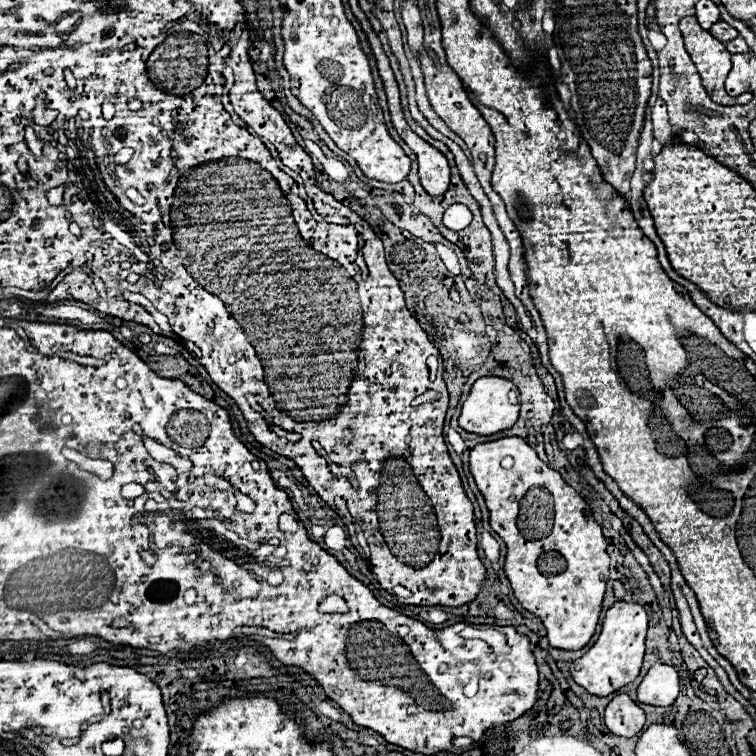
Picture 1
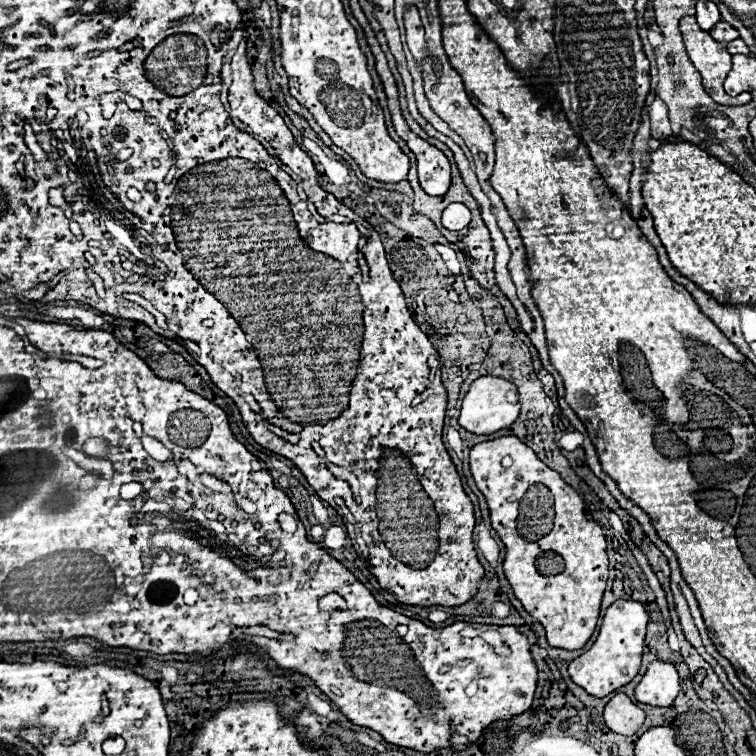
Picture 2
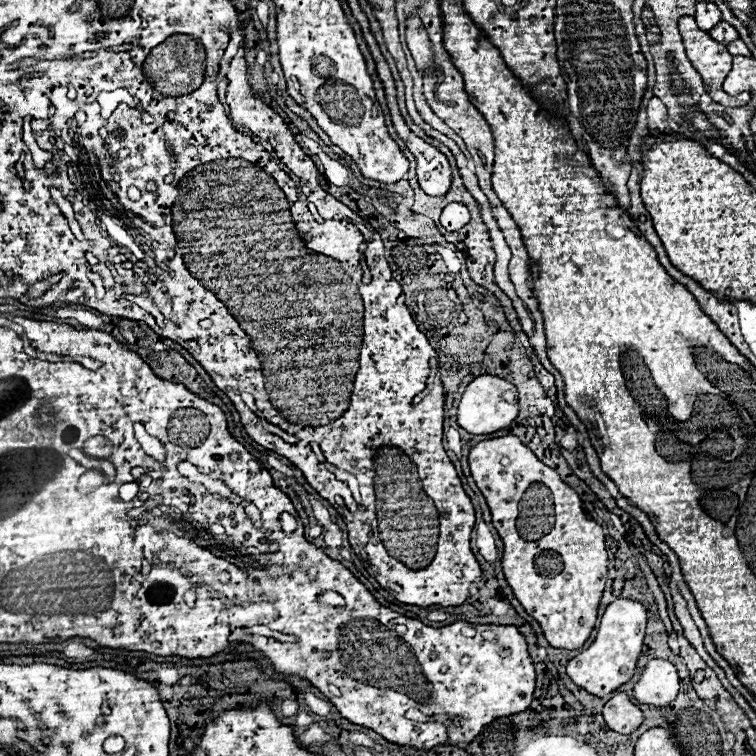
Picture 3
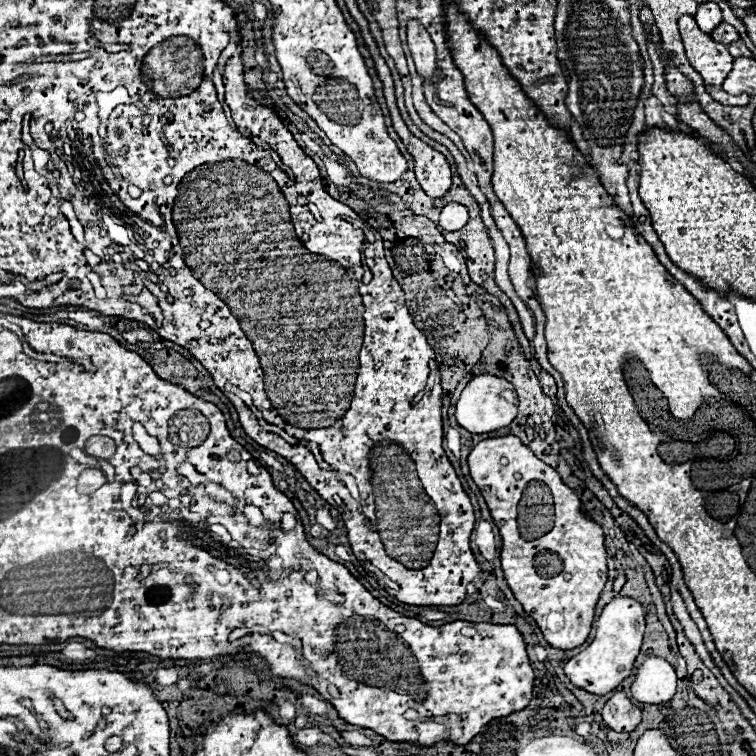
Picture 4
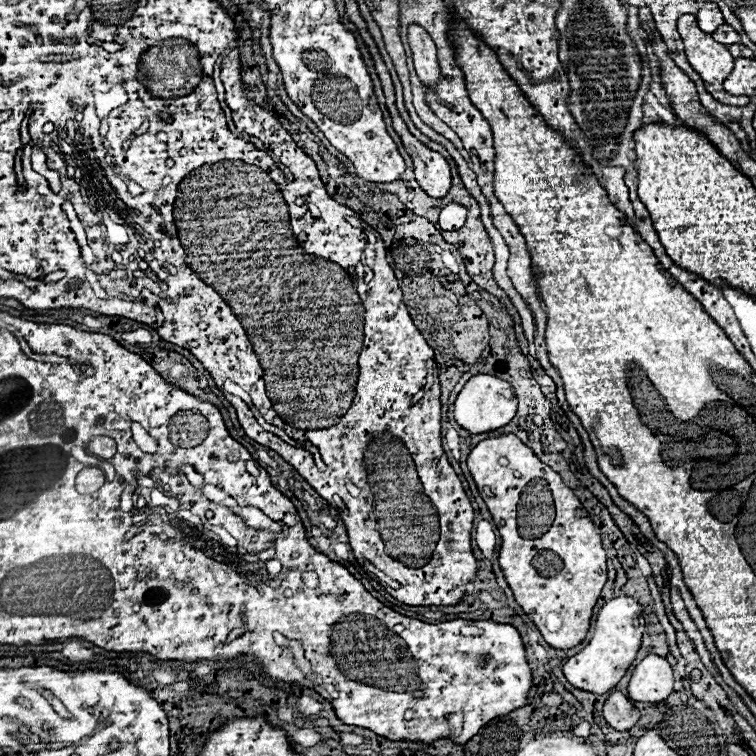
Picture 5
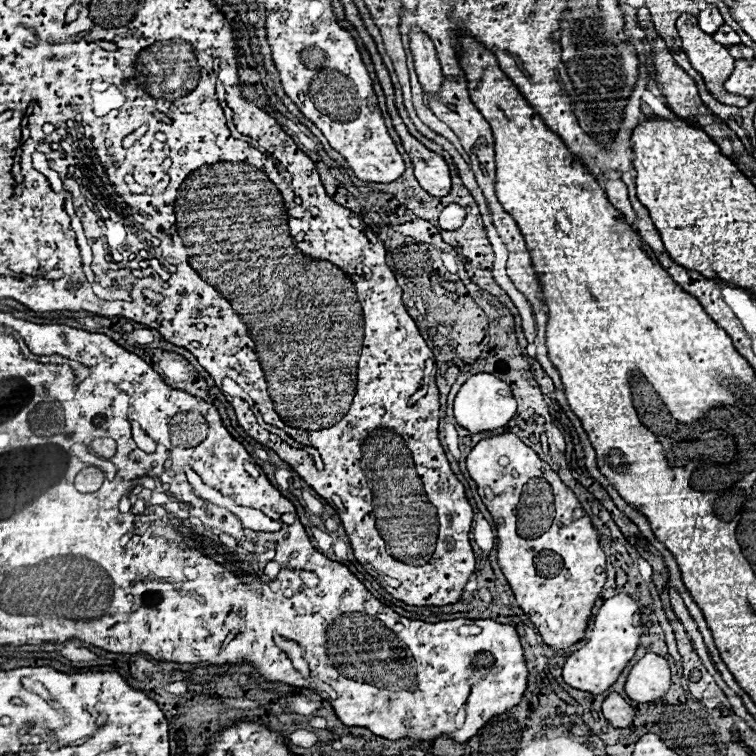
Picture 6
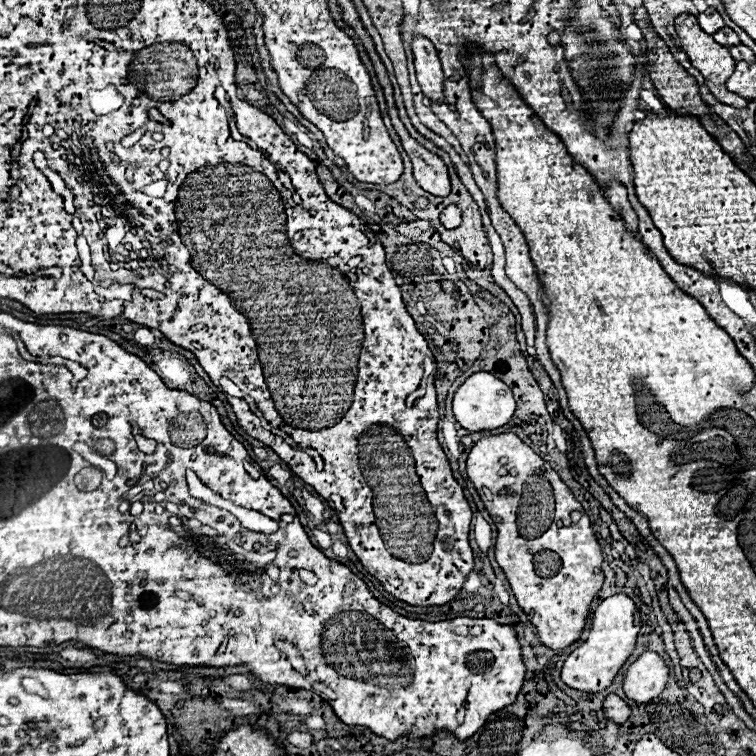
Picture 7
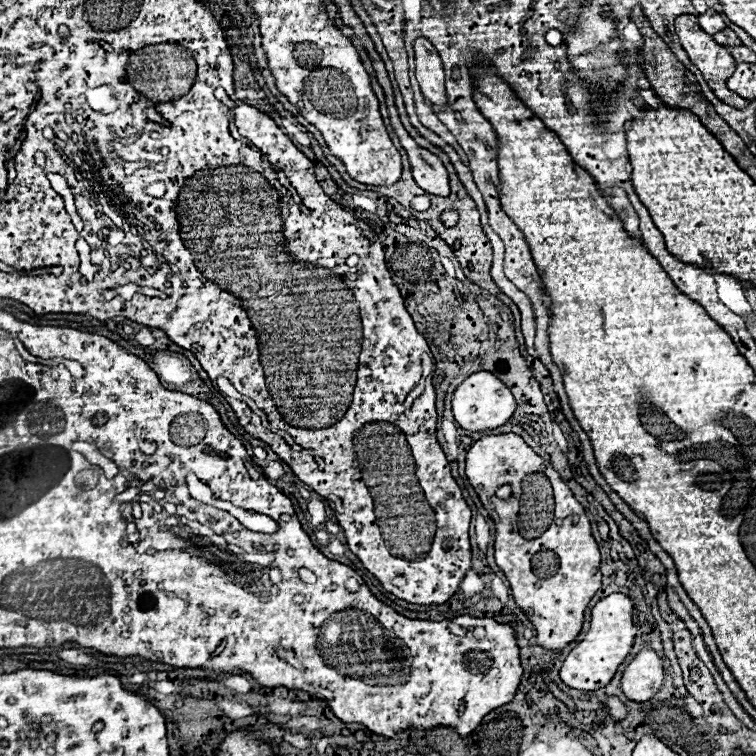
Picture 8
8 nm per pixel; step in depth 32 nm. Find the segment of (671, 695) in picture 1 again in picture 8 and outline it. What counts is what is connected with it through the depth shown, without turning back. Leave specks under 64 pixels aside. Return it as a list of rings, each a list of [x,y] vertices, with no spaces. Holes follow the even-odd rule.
[[[644,648],[634,656],[622,674],[622,692],[628,700],[646,702],[650,700],[664,682],[662,660],[652,648]]]

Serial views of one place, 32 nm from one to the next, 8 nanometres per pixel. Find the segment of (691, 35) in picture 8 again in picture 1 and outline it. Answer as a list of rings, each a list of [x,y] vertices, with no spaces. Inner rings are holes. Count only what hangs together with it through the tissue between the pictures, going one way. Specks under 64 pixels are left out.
[[[694,16],[682,18],[680,30],[684,36],[686,50],[702,76],[702,84],[704,84],[708,96],[716,104],[722,104],[722,106],[746,104],[752,98],[750,92],[732,98],[732,96],[726,96],[726,92],[722,88],[722,84],[732,68],[730,52],[726,50],[726,46],[722,42],[718,42],[708,30],[702,30]]]

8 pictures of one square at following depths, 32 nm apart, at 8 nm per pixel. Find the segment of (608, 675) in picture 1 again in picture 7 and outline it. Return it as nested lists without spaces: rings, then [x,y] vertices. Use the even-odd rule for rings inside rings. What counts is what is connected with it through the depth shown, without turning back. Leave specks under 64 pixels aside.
[[[626,594],[608,596],[596,606],[592,614],[592,628],[586,642],[582,642],[582,646],[576,648],[566,658],[560,672],[560,678],[570,688],[576,688],[582,692],[600,692],[612,684],[614,676],[618,674],[618,670],[622,668],[622,664],[628,660],[628,656],[636,646],[640,628],[634,624],[634,612],[636,612],[636,604]]]

